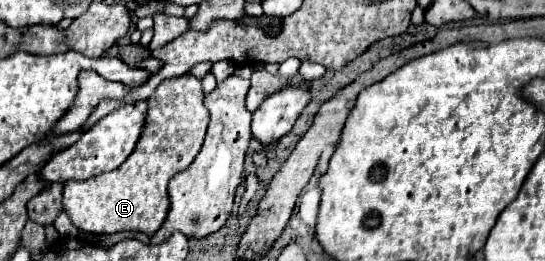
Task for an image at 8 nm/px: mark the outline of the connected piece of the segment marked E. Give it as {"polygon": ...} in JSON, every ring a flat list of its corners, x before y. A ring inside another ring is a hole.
{"polygon":[[181,76,181,78,169,78,163,80,151,98,147,98,147,118,143,132,137,140,137,148,133,154,115,170,99,174,89,180,69,180,63,186,63,208,69,214,71,222,91,234,115,234,123,230,131,232,145,232,153,236,169,212,169,194,167,184,173,178,173,174,185,170,193,158,199,154,201,144,205,140,205,132,209,126,209,112,203,106,203,90,201,80,193,76]]}

